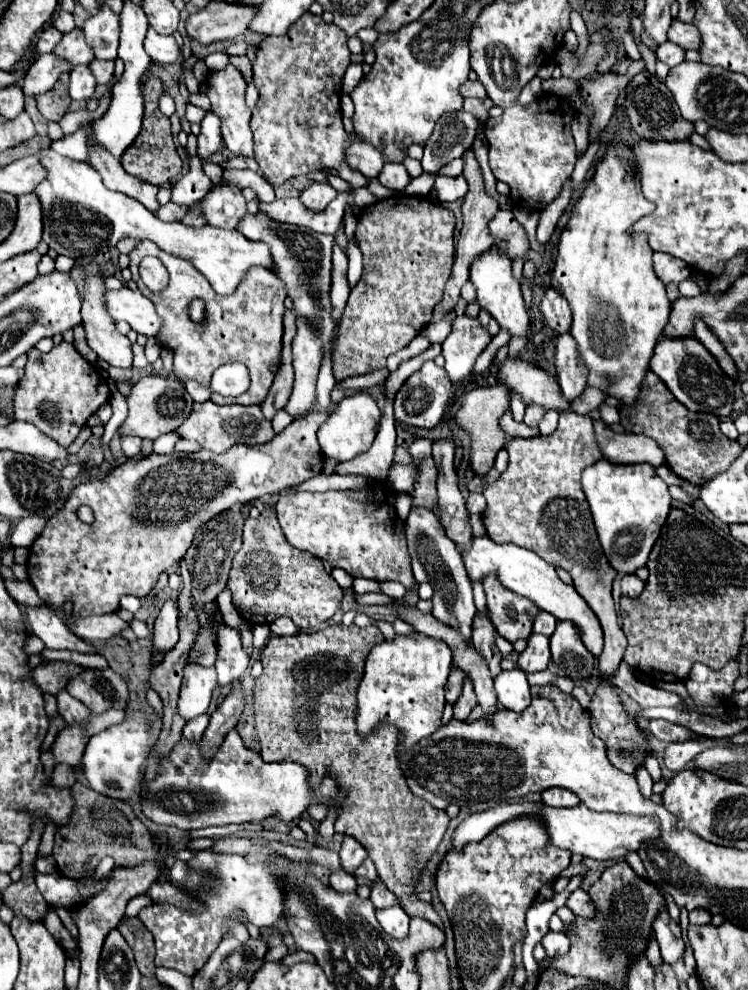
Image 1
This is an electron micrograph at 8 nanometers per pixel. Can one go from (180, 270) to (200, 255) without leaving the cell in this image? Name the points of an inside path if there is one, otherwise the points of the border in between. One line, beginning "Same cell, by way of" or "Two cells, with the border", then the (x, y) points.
Two cells, with the border (154, 241), (163, 251), (190, 261), (195, 266), (195, 269), (198, 269), (209, 280), (211, 287), (217, 293)

